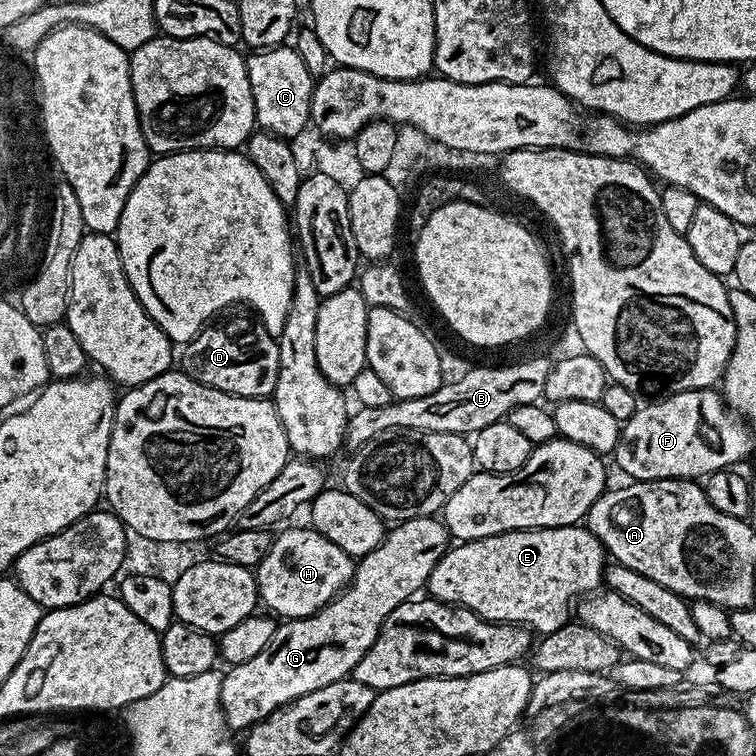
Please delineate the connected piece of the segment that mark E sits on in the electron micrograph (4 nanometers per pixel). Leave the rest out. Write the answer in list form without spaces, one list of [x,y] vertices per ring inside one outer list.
[[[562,526],[561,528],[525,528],[522,532],[503,532],[490,538],[481,540],[466,540],[449,547],[444,553],[444,557],[437,562],[434,570],[430,574],[426,585],[426,592],[433,600],[440,600],[443,604],[450,604],[462,608],[470,609],[474,614],[478,614],[484,620],[495,620],[497,624],[523,624],[525,628],[536,634],[553,632],[569,623],[568,607],[573,604],[577,598],[587,597],[595,593],[597,589],[604,584],[604,569],[606,567],[606,553],[604,547],[598,542],[598,538],[589,532],[584,526]]]

